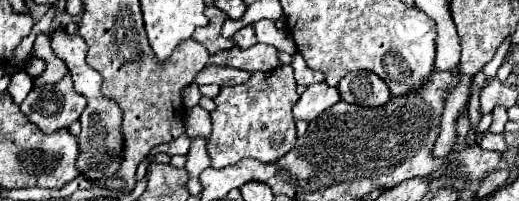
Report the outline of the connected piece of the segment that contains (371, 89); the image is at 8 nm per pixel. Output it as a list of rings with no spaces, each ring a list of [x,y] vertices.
[[[354,71],[348,73],[340,85],[340,99],[360,107],[384,107],[390,99],[390,91],[386,83],[368,71]]]

